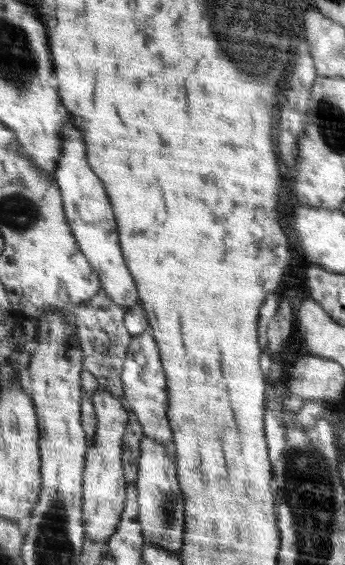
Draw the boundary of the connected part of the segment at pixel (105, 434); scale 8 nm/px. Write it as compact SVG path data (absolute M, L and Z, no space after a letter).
M98 389L93 393L93 406L97 414L97 432L94 443L88 447L84 465L84 534L97 543L108 542L120 528L121 516L128 500L128 482L123 475L122 440L128 424L127 412L109 391Z

